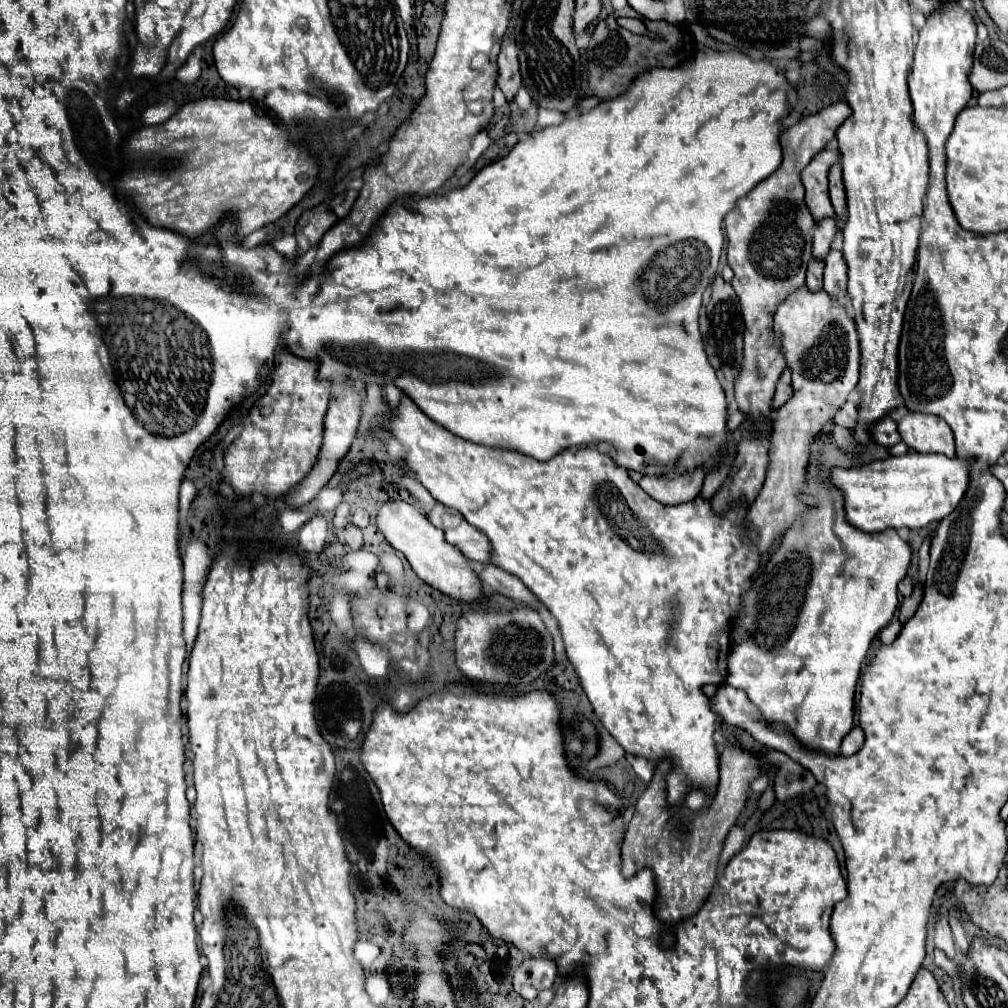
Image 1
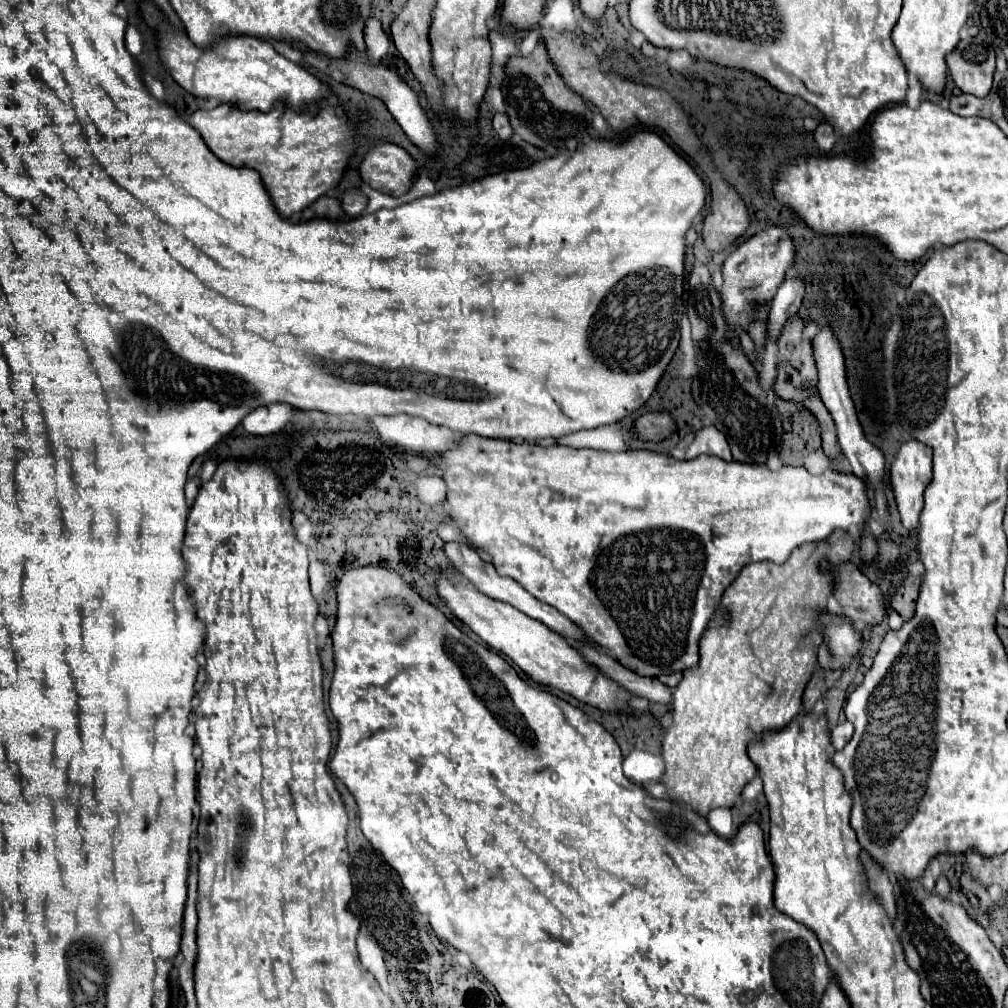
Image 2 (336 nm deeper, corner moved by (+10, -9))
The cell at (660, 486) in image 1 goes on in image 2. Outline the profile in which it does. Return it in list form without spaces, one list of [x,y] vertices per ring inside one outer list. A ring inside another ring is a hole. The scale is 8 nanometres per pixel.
[[[706,426],[696,432],[694,442],[686,448],[686,458],[696,458],[700,454],[710,454],[710,456],[720,456],[722,460],[732,460],[730,446],[726,442],[726,436],[718,432],[714,426]]]

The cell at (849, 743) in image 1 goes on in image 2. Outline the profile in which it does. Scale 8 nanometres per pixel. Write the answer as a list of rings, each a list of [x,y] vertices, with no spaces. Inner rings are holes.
[[[844,722],[844,724],[834,726],[832,728],[832,746],[836,750],[842,750],[848,744],[848,740],[852,738],[852,734],[854,734],[854,726],[850,722]]]

